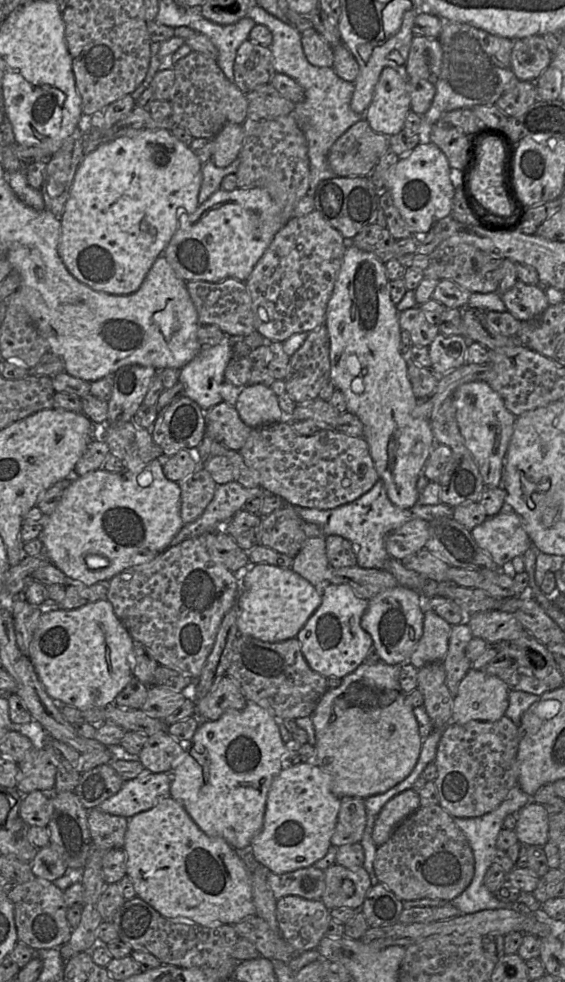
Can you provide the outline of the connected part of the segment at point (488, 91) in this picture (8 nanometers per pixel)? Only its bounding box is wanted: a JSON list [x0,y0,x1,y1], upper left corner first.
[421,21,519,126]

